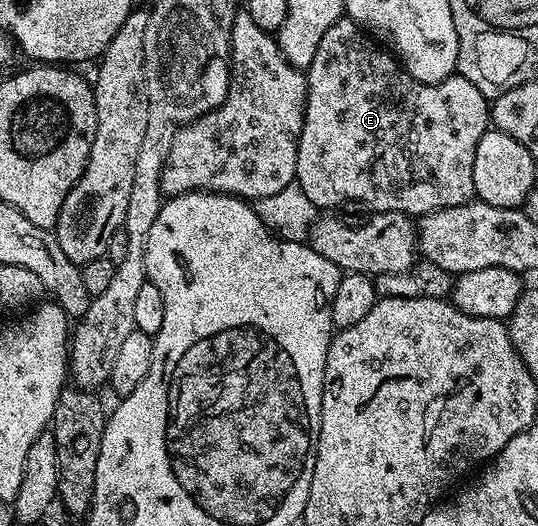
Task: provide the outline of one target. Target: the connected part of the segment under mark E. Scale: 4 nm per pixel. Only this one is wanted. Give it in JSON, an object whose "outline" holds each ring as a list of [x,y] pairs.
{"outline":[[[342,17],[323,33],[323,41],[319,41],[319,49],[315,49],[315,61],[307,69],[309,92],[305,102],[305,124],[299,137],[299,153],[297,154],[296,182],[311,197],[311,201],[318,209],[332,207],[337,209],[341,203],[347,201],[365,202],[374,212],[402,211],[414,217],[429,217],[439,210],[449,206],[459,206],[470,202],[474,198],[475,181],[475,149],[485,131],[491,127],[491,103],[471,81],[467,81],[459,74],[451,74],[438,83],[420,83],[415,81],[403,70],[400,62],[365,28],[359,26],[354,19]]]}

